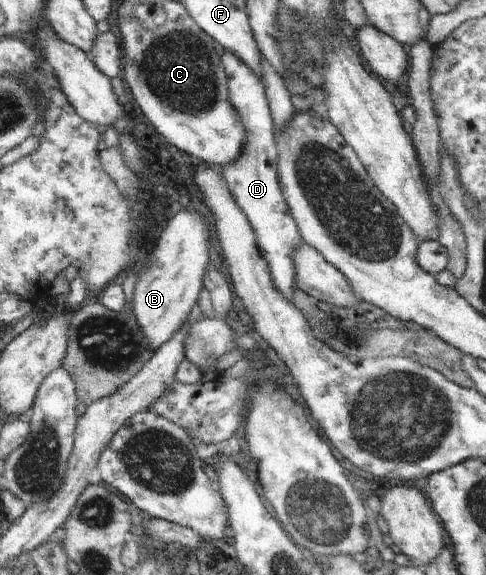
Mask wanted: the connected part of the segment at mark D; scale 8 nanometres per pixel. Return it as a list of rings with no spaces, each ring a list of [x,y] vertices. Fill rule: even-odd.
[[[222,49],[220,53],[230,92],[229,102],[240,114],[242,124],[246,128],[246,146],[242,150],[242,158],[238,158],[236,162],[230,162],[228,166],[222,166],[219,171],[235,204],[238,204],[248,226],[254,232],[256,246],[260,250],[262,260],[268,266],[268,274],[270,274],[270,282],[274,284],[274,290],[278,290],[278,294],[282,294],[286,302],[292,303],[294,292],[298,289],[294,252],[298,250],[298,246],[304,244],[304,240],[290,214],[290,206],[286,204],[286,198],[280,190],[276,130],[270,108],[262,83],[256,78],[256,74],[228,50]]]

